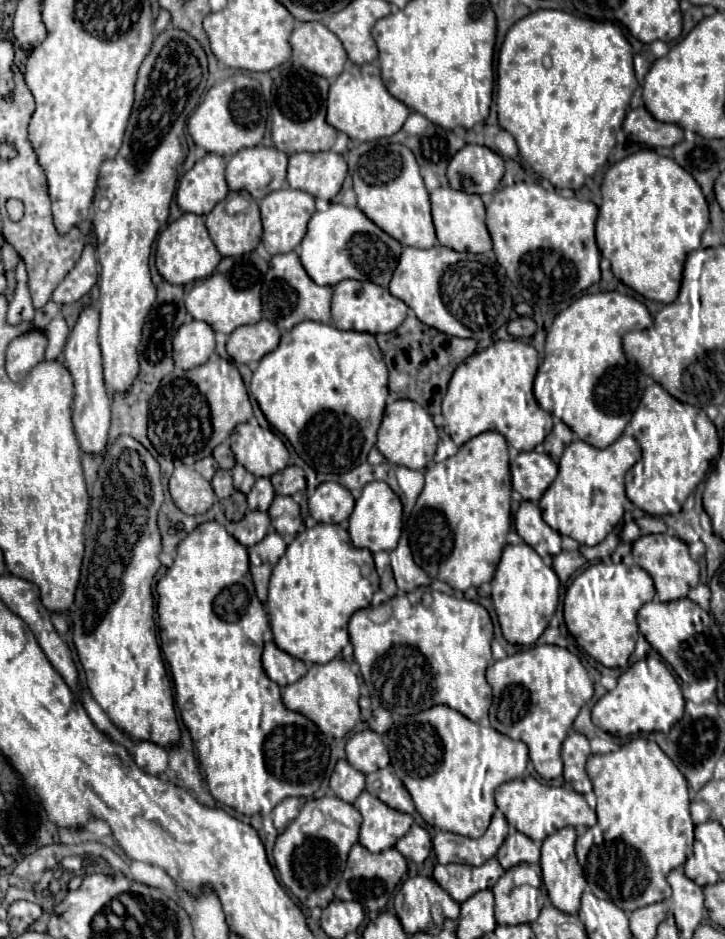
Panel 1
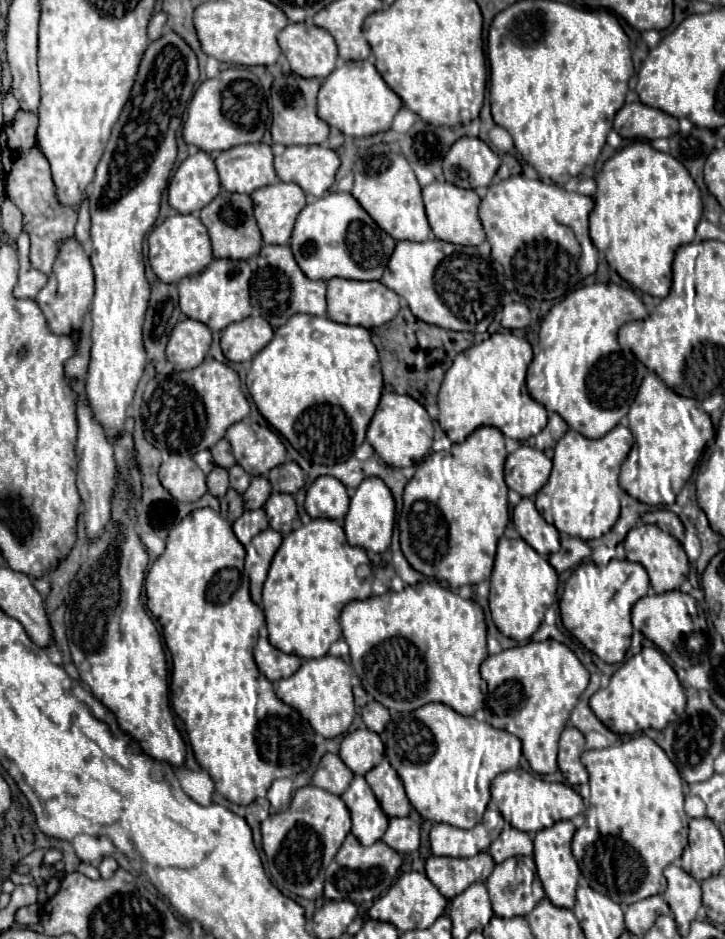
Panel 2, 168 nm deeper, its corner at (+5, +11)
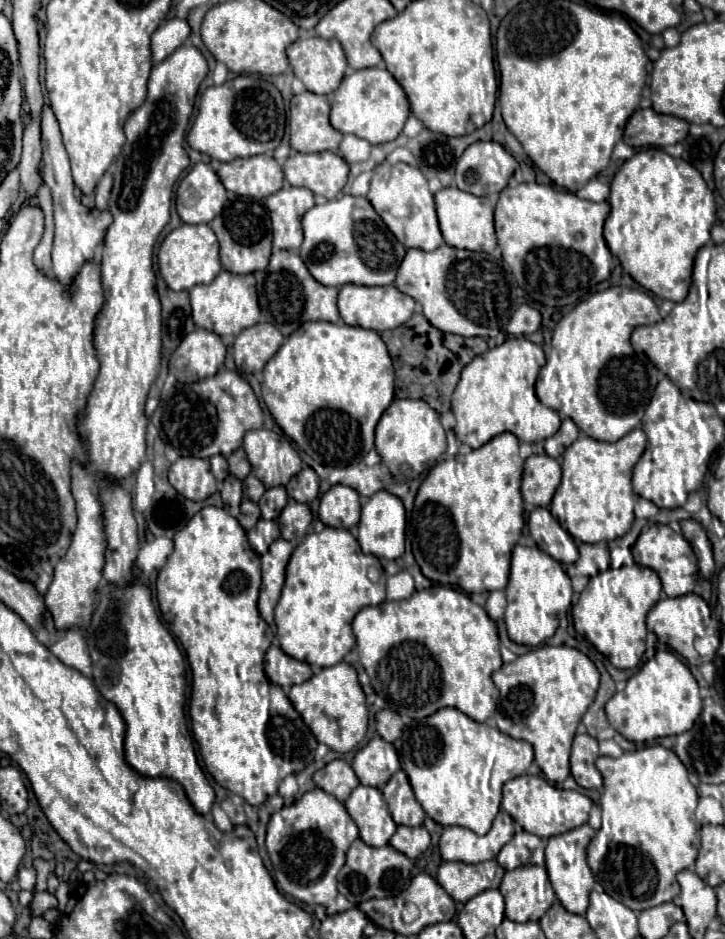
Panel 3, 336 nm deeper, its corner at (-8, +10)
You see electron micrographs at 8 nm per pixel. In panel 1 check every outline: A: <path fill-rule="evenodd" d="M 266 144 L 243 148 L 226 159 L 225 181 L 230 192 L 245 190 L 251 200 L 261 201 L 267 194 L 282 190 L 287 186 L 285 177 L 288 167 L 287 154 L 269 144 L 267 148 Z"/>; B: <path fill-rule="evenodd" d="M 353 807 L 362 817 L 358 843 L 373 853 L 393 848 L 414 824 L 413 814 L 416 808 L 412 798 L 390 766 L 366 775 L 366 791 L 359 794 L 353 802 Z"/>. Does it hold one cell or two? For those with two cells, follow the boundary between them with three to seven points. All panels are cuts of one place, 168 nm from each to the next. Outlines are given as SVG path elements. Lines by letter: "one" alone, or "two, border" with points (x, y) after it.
A: one
B: two, border (366, 791), (373, 793), (393, 809), (412, 815)

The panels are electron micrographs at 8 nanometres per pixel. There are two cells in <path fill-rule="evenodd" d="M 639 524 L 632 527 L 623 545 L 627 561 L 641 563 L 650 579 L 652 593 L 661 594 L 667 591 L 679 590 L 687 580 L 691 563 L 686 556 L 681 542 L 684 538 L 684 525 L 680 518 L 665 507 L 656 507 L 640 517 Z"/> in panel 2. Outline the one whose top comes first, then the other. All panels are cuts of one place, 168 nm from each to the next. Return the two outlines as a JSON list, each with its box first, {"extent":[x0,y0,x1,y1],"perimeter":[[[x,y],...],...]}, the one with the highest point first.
[{"extent":[640,507,684,541],"perimeter":[[[656,507],[654,511],[648,511],[640,517],[641,524],[653,524],[660,527],[660,530],[667,531],[674,535],[676,539],[683,541],[684,538],[684,525],[680,518],[669,511],[665,507]]]},{"extent":[623,523,691,594],"perimeter":[[[639,523],[632,527],[623,539],[623,545],[627,561],[641,563],[646,569],[652,593],[661,594],[667,591],[679,590],[683,582],[687,580],[691,563],[680,540],[676,539],[671,533],[660,530],[657,525]]]}]

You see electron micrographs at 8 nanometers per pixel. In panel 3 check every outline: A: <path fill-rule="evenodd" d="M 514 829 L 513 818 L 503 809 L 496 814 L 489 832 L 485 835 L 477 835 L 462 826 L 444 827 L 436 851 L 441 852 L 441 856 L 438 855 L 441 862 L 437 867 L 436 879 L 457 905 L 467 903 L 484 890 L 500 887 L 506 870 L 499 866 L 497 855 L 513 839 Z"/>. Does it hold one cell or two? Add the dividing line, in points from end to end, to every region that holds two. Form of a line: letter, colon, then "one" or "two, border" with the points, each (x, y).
A: two, border (496, 859), (487, 859), (477, 863), (441, 861)

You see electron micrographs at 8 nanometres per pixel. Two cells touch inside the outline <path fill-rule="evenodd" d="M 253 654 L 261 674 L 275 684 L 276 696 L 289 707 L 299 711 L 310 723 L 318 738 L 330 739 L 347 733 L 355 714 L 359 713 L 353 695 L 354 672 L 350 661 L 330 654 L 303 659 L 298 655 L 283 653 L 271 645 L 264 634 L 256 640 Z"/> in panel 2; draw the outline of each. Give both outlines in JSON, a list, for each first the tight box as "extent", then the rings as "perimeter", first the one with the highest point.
[{"extent":[253,634,303,684],"perimeter":[[[264,634],[256,640],[253,654],[261,674],[274,684],[279,682],[279,679],[293,675],[300,668],[303,660],[298,655],[279,651],[270,644],[269,638]]]},{"extent":[275,654,359,739],"perimeter":[[[326,654],[314,659],[303,659],[300,668],[290,677],[275,683],[275,692],[283,703],[299,711],[320,739],[330,739],[347,733],[355,714],[359,713],[353,695],[353,667],[350,661]]]}]

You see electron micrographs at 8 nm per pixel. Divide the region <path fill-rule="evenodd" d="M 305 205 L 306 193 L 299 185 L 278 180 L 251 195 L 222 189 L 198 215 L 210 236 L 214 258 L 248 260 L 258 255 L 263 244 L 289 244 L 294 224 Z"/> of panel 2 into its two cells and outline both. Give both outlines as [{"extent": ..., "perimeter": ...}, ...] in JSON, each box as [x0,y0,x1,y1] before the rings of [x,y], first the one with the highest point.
[{"extent":[251,180,306,244],"perimeter":[[[278,180],[254,190],[251,197],[263,244],[289,244],[297,217],[306,205],[305,191],[296,183]]]},{"extent":[198,189,263,260],"perimeter":[[[222,189],[198,215],[210,236],[214,258],[248,260],[258,255],[263,246],[263,238],[253,213],[251,195]]]}]

